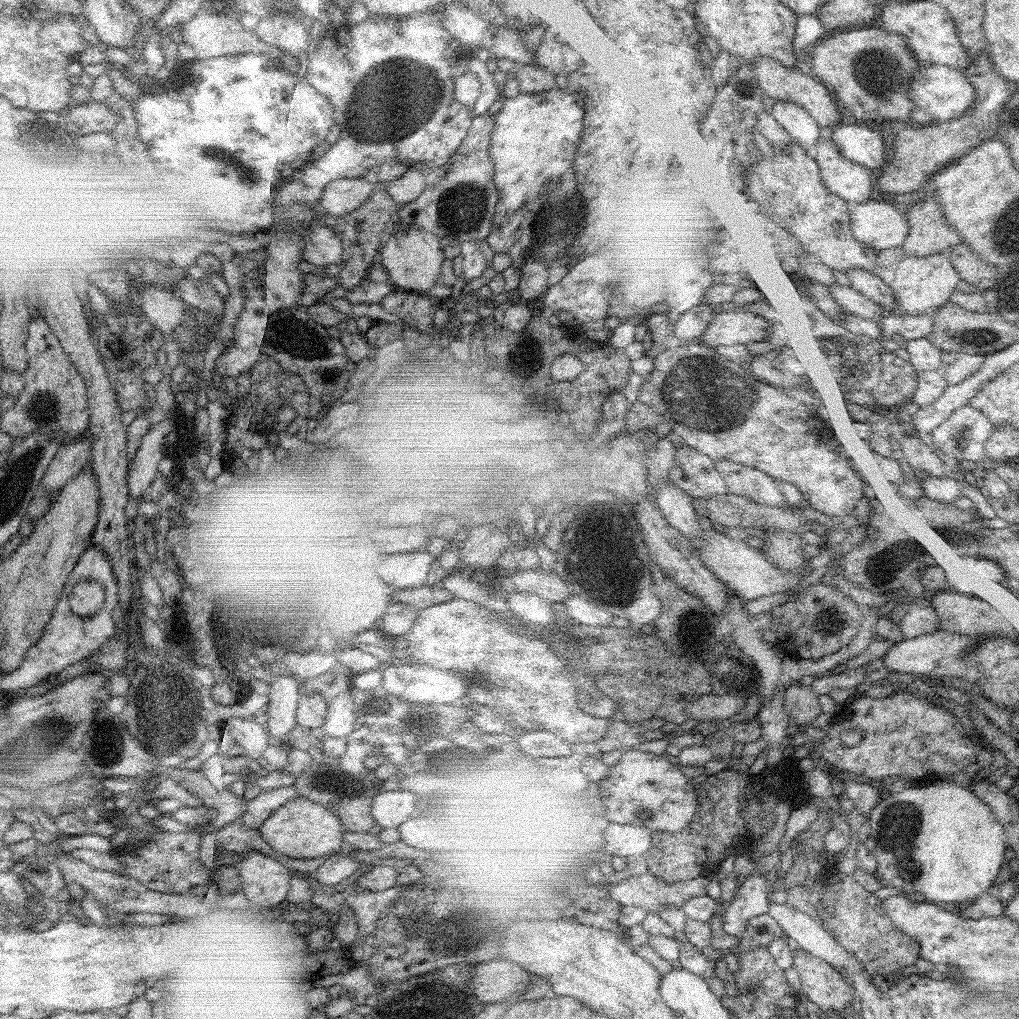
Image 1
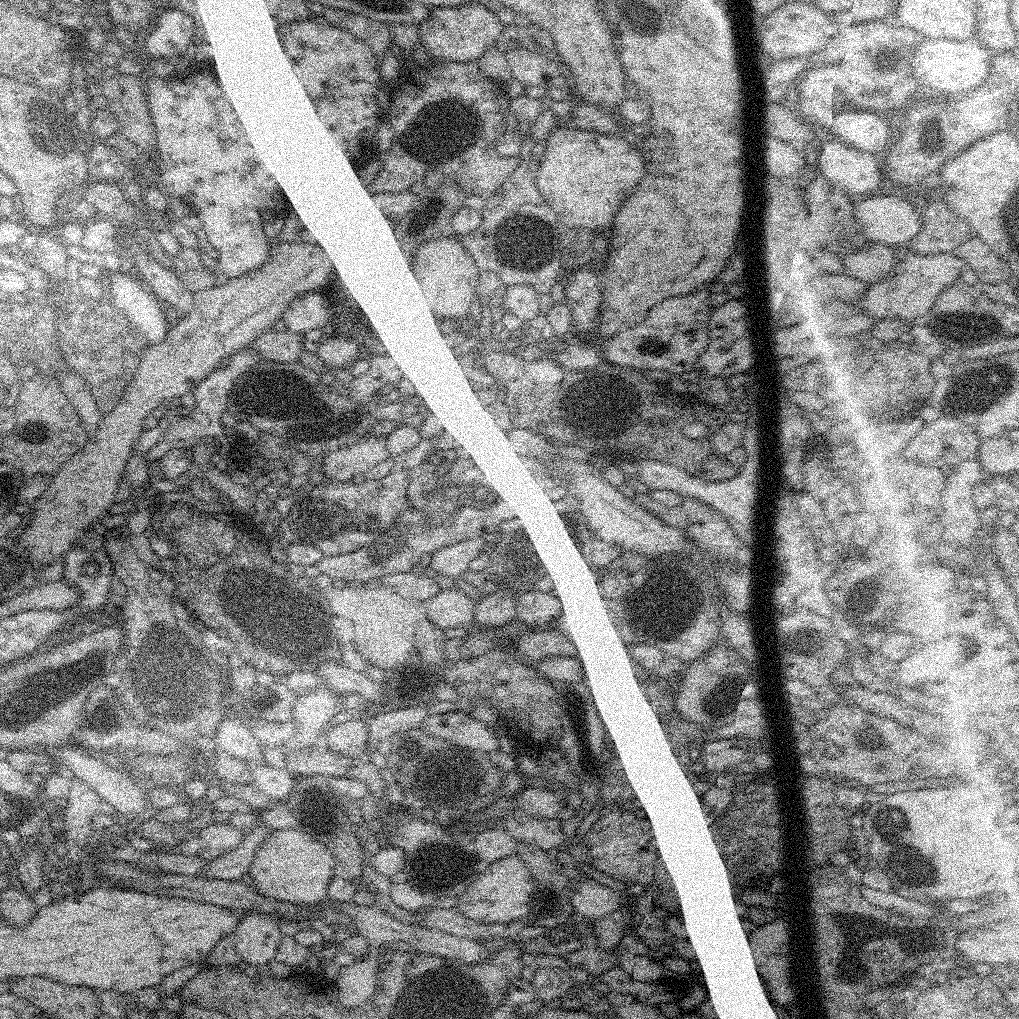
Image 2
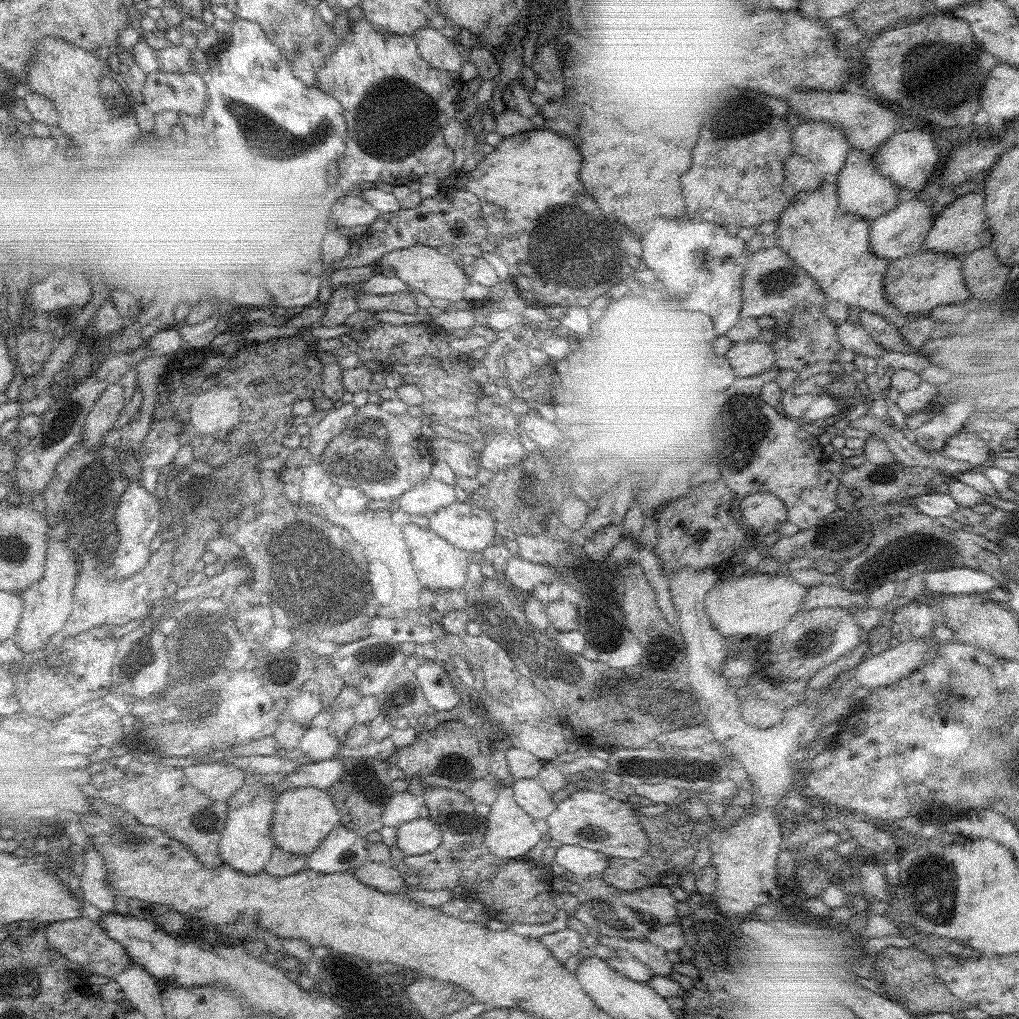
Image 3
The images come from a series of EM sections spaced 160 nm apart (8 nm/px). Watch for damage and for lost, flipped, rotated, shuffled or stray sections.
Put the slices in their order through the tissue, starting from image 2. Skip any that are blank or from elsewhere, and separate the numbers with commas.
2, 1, 3

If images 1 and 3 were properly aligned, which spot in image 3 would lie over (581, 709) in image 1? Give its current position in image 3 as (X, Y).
(550, 735)

